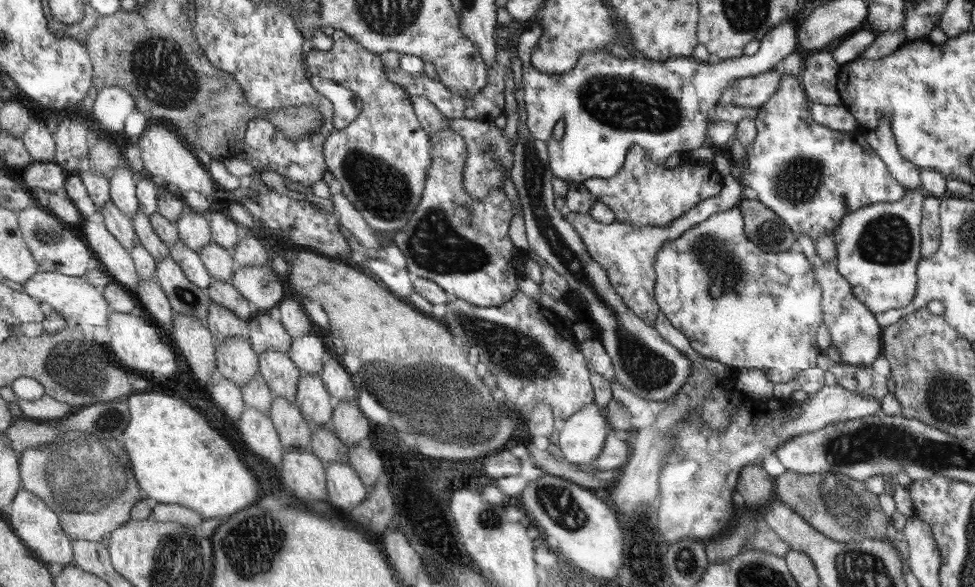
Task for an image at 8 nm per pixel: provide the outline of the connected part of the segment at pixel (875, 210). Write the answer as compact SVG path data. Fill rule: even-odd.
M921 187L910 188L898 202L876 202L848 214L831 235L836 244L837 259L834 262L839 273L851 283L855 297L862 300L872 314L908 306L916 294L916 264L921 260L921 221L925 198L926 192Z

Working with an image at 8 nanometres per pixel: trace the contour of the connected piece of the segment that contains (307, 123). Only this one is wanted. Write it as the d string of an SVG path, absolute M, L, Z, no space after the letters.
M290 106L290 108L282 108L276 112L269 114L270 121L276 127L280 127L284 139L294 140L302 139L309 132L317 130L321 126L322 114L312 110L310 106Z

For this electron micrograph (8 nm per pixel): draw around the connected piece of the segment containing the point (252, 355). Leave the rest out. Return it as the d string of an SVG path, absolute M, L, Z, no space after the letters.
M236 334L216 345L217 376L242 386L259 372L259 354L254 352L248 335Z

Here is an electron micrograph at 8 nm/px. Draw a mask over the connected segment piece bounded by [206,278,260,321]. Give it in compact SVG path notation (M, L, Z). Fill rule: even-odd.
M214 278L211 280L206 292L209 294L211 302L227 308L242 320L249 321L256 318L260 313L259 308L248 302L230 282L222 282Z

